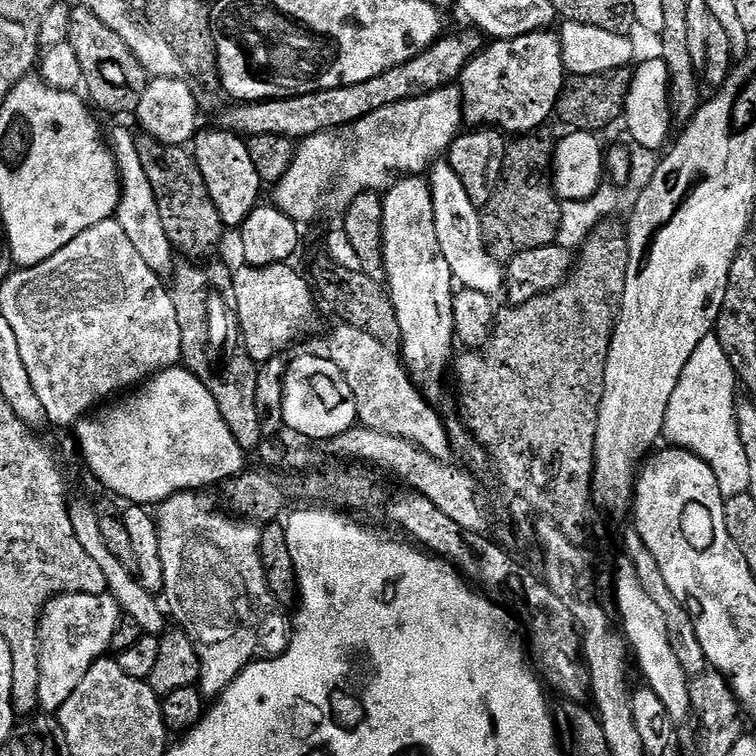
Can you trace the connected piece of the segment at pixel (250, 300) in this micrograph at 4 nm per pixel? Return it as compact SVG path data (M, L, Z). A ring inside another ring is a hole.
M288 262L267 265L265 268L241 266L235 269L232 277L234 294L231 299L236 317L240 319L242 347L257 366L287 353L287 348L316 324L317 301L313 289L309 281L305 277L304 281L291 266Z

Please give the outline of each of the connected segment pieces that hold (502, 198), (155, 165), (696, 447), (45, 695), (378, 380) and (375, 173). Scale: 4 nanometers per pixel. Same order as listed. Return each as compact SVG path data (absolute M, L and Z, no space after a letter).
M537 130L517 135L516 140L504 150L504 165L500 171L500 179L496 181L496 189L492 192L490 202L480 214L480 225L484 242L497 257L511 258L531 248L541 248L556 243L556 235L560 229L560 209L562 201L556 194L552 184L552 158L554 140L547 136L547 131Z
M144 138L139 141L142 166L154 186L156 200L160 204L162 226L166 226L166 234L170 238L173 249L177 253L185 252L188 258L208 258L226 235L226 229L214 202L210 198L210 190L206 190L206 182L202 178L202 170L196 165L196 157L191 151L174 144L162 144L158 140Z
M714 334L702 338L694 354L690 354L678 386L674 386L664 423L663 439L702 458L714 470L718 490L725 498L745 495L750 486L750 458L746 458L746 450L742 448L736 421L736 388L738 392L736 372L730 366L730 358L726 358L726 350L722 350L722 342Z
M69 592L63 596L49 600L40 617L38 639L40 642L40 703L39 707L45 713L59 713L61 706L78 690L78 682L86 678L90 666L105 655L107 648L113 647L112 639L118 630L122 619L122 609L116 597L111 594L91 596L86 593Z
M343 322L337 323L335 326L337 328L333 330L332 337L328 340L326 355L334 362L334 366L338 366L338 370L342 370L342 378L346 378L346 382L350 382L350 390L354 390L354 402L359 423L365 428L382 430L386 434L406 438L421 446L431 457L438 458L439 461L450 462L453 459L454 446L448 428L447 426L445 428L439 414L433 409L435 407L413 384L412 377L404 367L401 357L397 353L391 352L386 346L382 346L382 342L370 338L370 334L366 334L366 330L358 330Z
M449 86L425 92L412 100L391 104L382 110L374 110L374 114L366 114L366 118L354 122L351 126L305 136L299 141L294 162L290 162L290 170L286 170L286 174L282 174L282 178L274 186L274 204L300 226L322 219L335 204L337 213L343 214L350 202L358 198L358 194L387 189L397 174L427 173L433 163L447 153L461 131L463 118L464 101L460 98L460 89Z

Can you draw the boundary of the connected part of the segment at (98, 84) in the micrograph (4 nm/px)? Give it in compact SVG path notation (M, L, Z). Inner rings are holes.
M76 6L71 9L72 17L69 20L67 43L74 46L78 54L78 62L82 62L84 79L87 84L87 95L100 100L104 108L124 108L135 101L149 82L146 69L126 44L114 32L103 24L90 10Z

